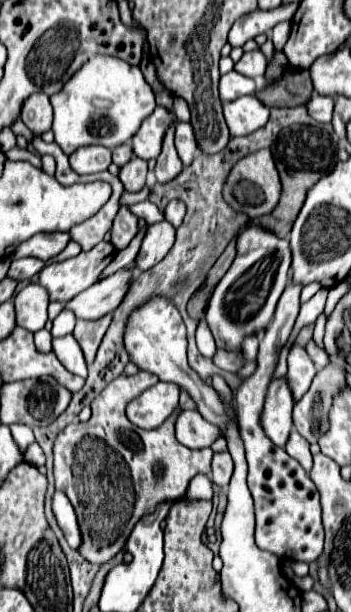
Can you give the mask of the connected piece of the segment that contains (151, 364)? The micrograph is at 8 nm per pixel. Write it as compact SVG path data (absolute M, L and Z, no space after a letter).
M150 296L144 304L136 306L124 326L124 348L132 364L136 364L144 372L156 374L164 382L176 382L180 388L188 390L190 396L196 400L198 412L212 424L216 424L220 430L226 424L224 406L220 402L220 396L214 388L206 386L200 376L188 366L186 360L186 326L182 322L182 316L176 308L176 304L168 296Z

